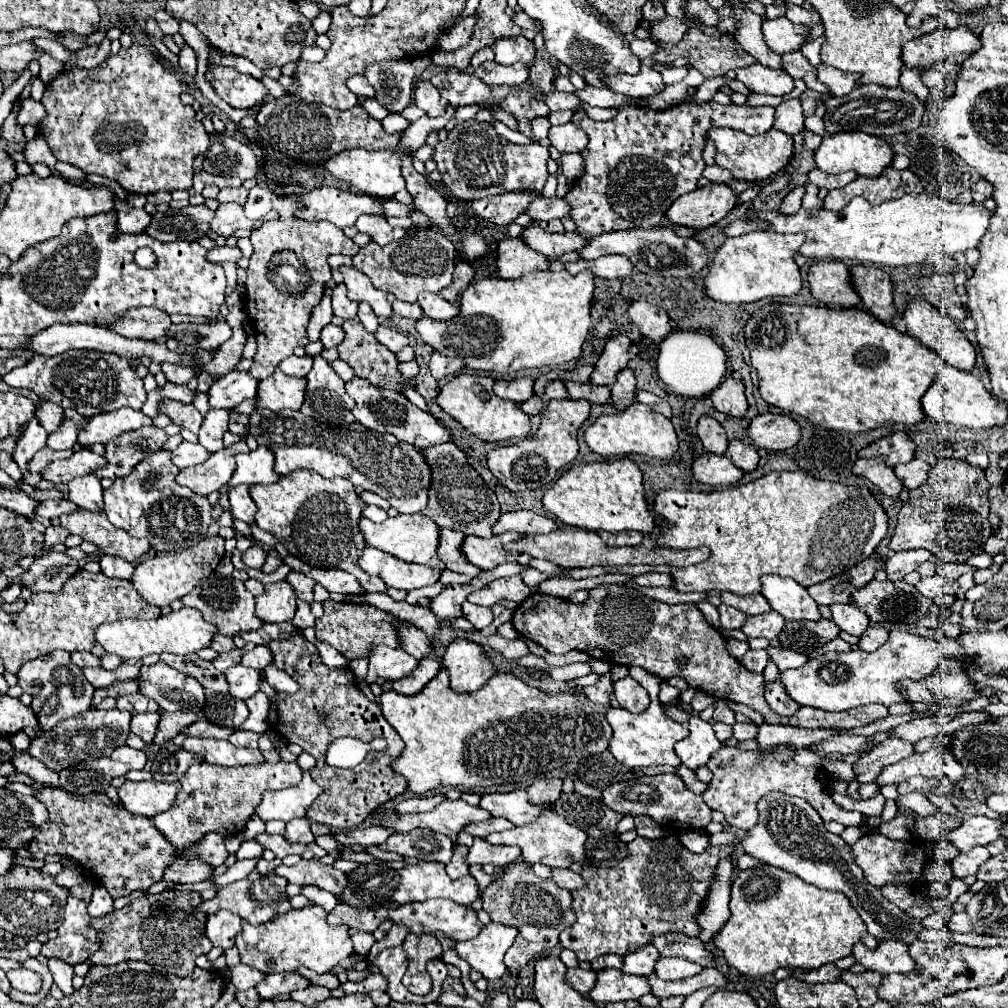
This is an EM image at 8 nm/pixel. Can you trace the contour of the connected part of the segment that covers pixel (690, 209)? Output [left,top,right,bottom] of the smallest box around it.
[667,183,737,229]

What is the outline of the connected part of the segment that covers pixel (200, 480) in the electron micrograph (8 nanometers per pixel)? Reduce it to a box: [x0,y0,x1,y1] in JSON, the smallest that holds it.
[175,441,249,495]

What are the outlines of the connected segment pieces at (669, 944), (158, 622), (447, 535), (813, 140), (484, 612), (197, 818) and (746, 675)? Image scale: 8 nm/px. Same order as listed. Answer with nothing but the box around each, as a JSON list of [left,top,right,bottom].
[[651,933,713,967],[95,607,215,661],[437,529,479,577],[801,127,823,151],[462,600,494,630],[151,763,301,853],[513,585,887,729]]

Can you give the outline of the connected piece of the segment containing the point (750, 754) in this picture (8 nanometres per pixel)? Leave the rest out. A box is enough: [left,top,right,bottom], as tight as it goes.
[701,747,863,831]

